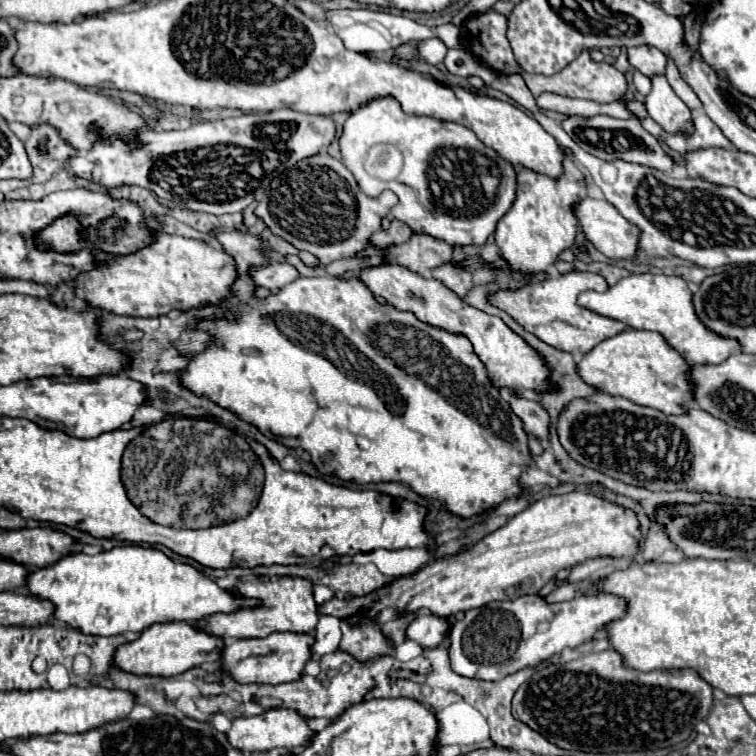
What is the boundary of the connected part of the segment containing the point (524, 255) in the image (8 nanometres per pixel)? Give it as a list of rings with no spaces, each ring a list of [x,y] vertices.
[[[566,157],[564,159],[564,175],[558,177],[558,179],[550,179],[546,175],[538,175],[534,171],[528,171],[524,169],[520,175],[518,175],[518,193],[516,193],[516,201],[514,205],[510,207],[510,211],[498,221],[498,227],[496,227],[496,245],[500,247],[500,257],[510,265],[512,271],[518,271],[518,273],[540,273],[540,271],[546,271],[554,265],[554,261],[558,259],[558,255],[564,251],[564,249],[570,249],[572,243],[574,243],[574,237],[576,237],[576,217],[570,213],[570,207],[574,203],[578,203],[580,199],[586,197],[586,177],[584,177],[584,171],[580,171],[580,167],[570,159]]]

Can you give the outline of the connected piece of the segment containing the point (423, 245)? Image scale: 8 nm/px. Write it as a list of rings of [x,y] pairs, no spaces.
[[[414,233],[410,237],[410,241],[388,249],[386,257],[398,257],[402,267],[408,267],[410,271],[422,273],[426,269],[448,263],[452,259],[452,247],[444,241],[438,241],[438,239],[432,243],[430,237]]]

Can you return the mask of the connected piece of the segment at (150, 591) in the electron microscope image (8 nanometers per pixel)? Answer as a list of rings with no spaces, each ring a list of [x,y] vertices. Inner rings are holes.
[[[140,545],[114,547],[98,555],[64,555],[56,563],[28,575],[30,595],[54,605],[54,619],[86,635],[140,633],[154,623],[196,623],[214,613],[254,607],[256,599],[240,599],[220,589],[212,579],[186,563],[168,559],[162,551]]]

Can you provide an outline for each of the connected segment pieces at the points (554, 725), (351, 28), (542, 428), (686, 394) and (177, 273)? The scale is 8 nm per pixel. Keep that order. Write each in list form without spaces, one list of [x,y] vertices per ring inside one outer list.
[[[606,649],[602,653],[588,653],[568,663],[560,661],[538,669],[532,679],[522,683],[516,691],[512,699],[512,715],[562,749],[588,753],[654,751],[686,741],[696,723],[706,719],[712,701],[712,687],[690,669],[642,673],[622,667],[622,657],[614,649]]]
[[[338,9],[338,11],[328,11],[326,13],[328,23],[332,23],[336,35],[344,41],[344,45],[350,51],[356,53],[376,53],[376,51],[386,51],[386,49],[394,49],[402,43],[408,41],[424,41],[430,37],[438,37],[444,41],[446,47],[462,47],[460,41],[460,27],[452,25],[452,23],[444,23],[438,27],[426,27],[426,25],[418,25],[416,21],[402,17],[402,15],[392,15],[392,13],[384,13],[384,11],[370,11],[370,9]]]
[[[514,393],[510,397],[510,405],[512,405],[512,411],[522,419],[524,431],[546,445],[550,441],[550,415],[548,415],[548,411],[544,411],[544,407],[538,401],[530,401],[530,399],[514,395]]]
[[[626,329],[588,351],[578,363],[578,373],[588,385],[594,385],[602,393],[630,399],[636,405],[654,407],[666,415],[684,415],[696,405],[696,383],[690,379],[692,367],[694,365],[678,351],[668,347],[668,341],[660,333]]]
[[[154,231],[154,241],[150,247],[144,247],[130,257],[96,253],[96,259],[106,265],[80,275],[76,281],[76,293],[94,309],[114,315],[158,317],[168,315],[172,309],[190,311],[204,305],[220,305],[222,299],[230,295],[230,285],[238,279],[236,263],[232,263],[232,255],[226,251],[220,251],[204,241],[158,231]]]

